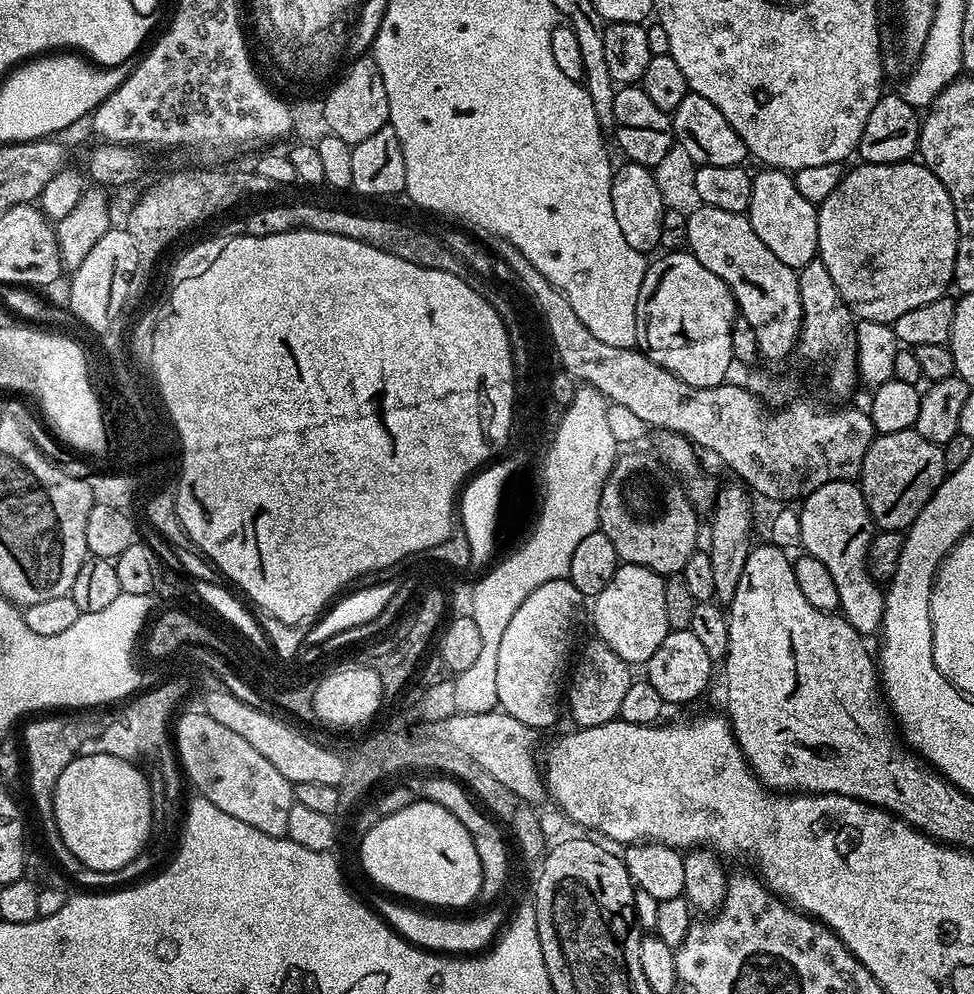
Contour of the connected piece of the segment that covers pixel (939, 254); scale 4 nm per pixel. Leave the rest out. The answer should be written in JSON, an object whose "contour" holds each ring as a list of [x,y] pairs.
{"contour":[[[905,162],[903,164],[866,164],[857,163],[857,168],[849,167],[844,173],[842,182],[834,186],[834,190],[816,209],[818,218],[818,259],[830,270],[830,278],[834,278],[834,286],[838,286],[838,294],[848,304],[853,317],[857,321],[869,320],[870,322],[882,322],[895,325],[902,314],[915,310],[918,306],[926,306],[926,302],[934,302],[942,298],[953,287],[954,262],[958,254],[958,222],[954,214],[954,202],[952,194],[938,182],[929,168],[923,162]]]}

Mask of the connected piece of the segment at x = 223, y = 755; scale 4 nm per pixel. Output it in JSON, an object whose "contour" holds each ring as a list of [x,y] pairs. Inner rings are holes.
{"contour":[[[196,710],[175,721],[174,748],[183,775],[192,779],[203,799],[214,802],[218,810],[226,810],[226,814],[238,818],[238,822],[262,830],[262,834],[285,835],[290,806],[294,803],[294,786],[282,778],[250,742],[234,734],[234,730],[226,730],[226,726],[214,722],[204,711]]]}

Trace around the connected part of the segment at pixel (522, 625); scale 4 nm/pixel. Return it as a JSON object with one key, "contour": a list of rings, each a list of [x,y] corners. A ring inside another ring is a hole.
{"contour":[[[555,580],[554,582],[545,582],[544,585],[538,586],[538,590],[534,590],[534,594],[530,594],[530,598],[526,598],[526,602],[522,602],[522,606],[518,606],[518,611],[514,614],[514,618],[510,618],[510,622],[506,626],[506,631],[502,633],[502,643],[498,645],[498,666],[494,674],[494,682],[498,686],[498,705],[506,714],[510,714],[510,718],[518,718],[518,722],[522,722],[526,726],[537,730],[548,728],[560,716],[560,708],[562,712],[562,689],[566,684],[566,673],[570,668],[572,656],[572,631],[580,624],[580,615],[586,612],[586,598],[572,585],[571,580]]]}

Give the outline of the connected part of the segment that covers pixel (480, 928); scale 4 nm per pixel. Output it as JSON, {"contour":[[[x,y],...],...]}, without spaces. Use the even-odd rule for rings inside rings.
{"contour":[[[384,898],[374,904],[378,915],[390,925],[399,936],[410,941],[418,948],[426,948],[430,952],[441,954],[479,954],[489,947],[500,935],[506,924],[506,912],[500,906],[488,906],[485,912],[477,916],[464,916],[468,914],[436,914],[440,916],[427,916],[424,911],[416,906],[409,906],[404,902],[397,902],[392,898]],[[400,903],[400,904],[395,904]],[[412,907],[412,908],[407,908]],[[456,916],[456,917],[452,917]]]}

